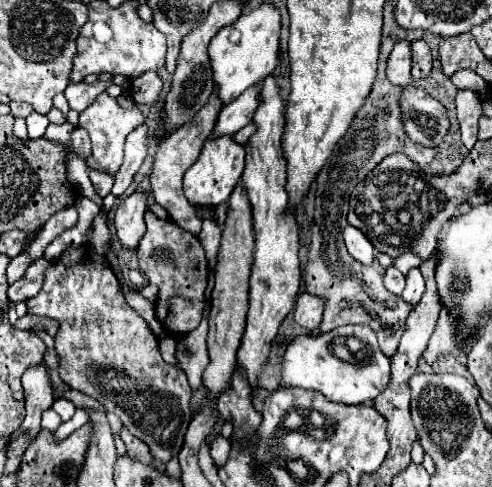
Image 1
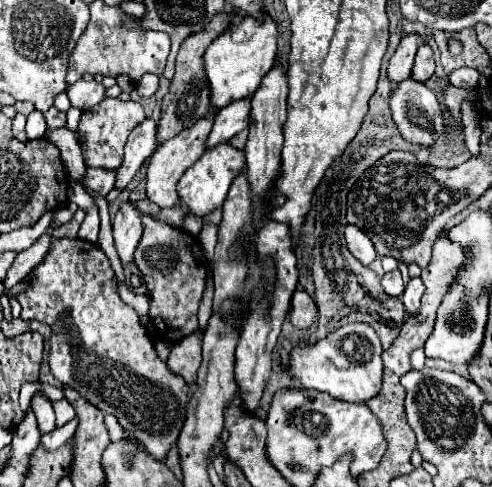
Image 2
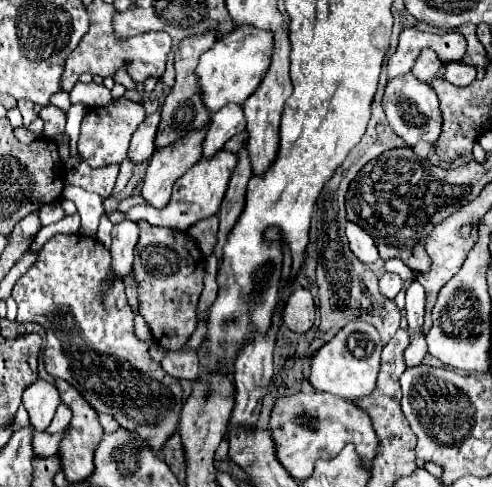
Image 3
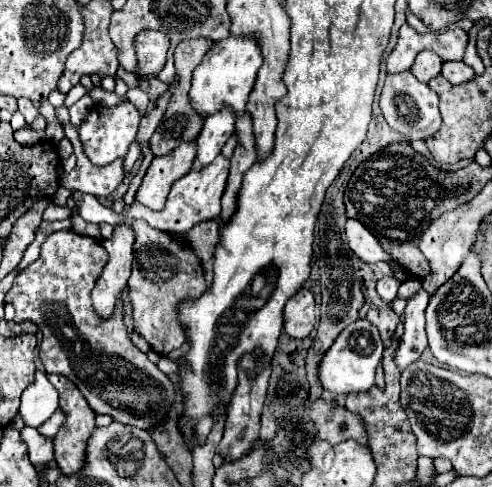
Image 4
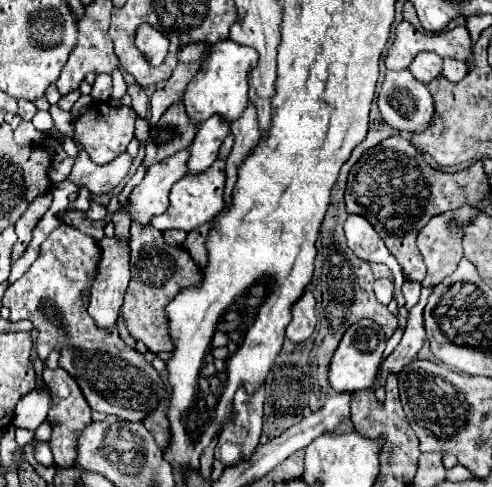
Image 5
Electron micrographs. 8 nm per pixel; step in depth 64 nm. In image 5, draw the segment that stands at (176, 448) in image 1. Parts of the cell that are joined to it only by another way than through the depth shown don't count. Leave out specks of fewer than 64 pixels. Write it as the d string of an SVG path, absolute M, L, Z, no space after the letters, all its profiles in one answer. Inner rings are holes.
M62 224L42 242L40 256L26 274L8 286L2 304L10 308L10 322L26 318L34 324L38 330L36 350L42 362L46 362L50 352L60 354L58 366L78 382L92 410L112 414L120 420L144 422L144 418L156 410L158 396L168 396L168 388L160 372L146 362L144 354L120 338L118 328L104 332L104 328L96 328L96 322L88 316L84 292L92 286L98 266L100 248L96 240Z

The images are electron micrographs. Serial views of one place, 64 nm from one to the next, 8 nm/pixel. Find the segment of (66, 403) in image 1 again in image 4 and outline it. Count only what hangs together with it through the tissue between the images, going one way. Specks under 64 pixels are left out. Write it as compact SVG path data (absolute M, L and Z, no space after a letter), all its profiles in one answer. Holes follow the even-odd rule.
M58 408L58 410L52 414L52 418L38 428L38 432L40 432L42 436L56 436L56 432L62 428L62 424L64 424L64 412L60 412L60 408Z

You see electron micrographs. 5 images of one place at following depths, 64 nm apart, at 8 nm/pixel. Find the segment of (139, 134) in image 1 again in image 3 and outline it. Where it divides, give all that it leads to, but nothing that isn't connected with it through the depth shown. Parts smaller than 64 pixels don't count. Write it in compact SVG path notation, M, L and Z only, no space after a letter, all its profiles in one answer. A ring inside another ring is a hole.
M154 112L152 116L146 116L146 120L132 134L130 148L128 148L128 160L132 162L132 166L138 166L140 162L148 160L156 150L154 136L156 136L158 122L160 122L160 112Z

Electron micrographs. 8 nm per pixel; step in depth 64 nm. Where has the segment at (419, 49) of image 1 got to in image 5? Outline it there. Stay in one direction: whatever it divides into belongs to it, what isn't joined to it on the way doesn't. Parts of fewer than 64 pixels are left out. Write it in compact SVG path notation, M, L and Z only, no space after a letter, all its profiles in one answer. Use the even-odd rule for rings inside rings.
M420 52L414 62L410 64L410 72L414 74L414 78L422 84L432 82L436 76L440 76L442 72L442 58L438 54L432 52Z

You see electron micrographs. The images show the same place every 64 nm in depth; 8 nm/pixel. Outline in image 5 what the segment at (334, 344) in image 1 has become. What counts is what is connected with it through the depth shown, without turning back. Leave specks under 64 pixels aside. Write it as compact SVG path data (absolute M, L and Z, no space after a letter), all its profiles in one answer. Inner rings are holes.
M360 320L356 324L352 324L346 330L346 334L342 336L342 340L340 340L336 352L332 354L330 364L328 364L328 382L330 382L332 390L354 392L354 390L372 388L378 364L380 364L382 354L384 354L384 346L386 346L386 338L376 322Z

